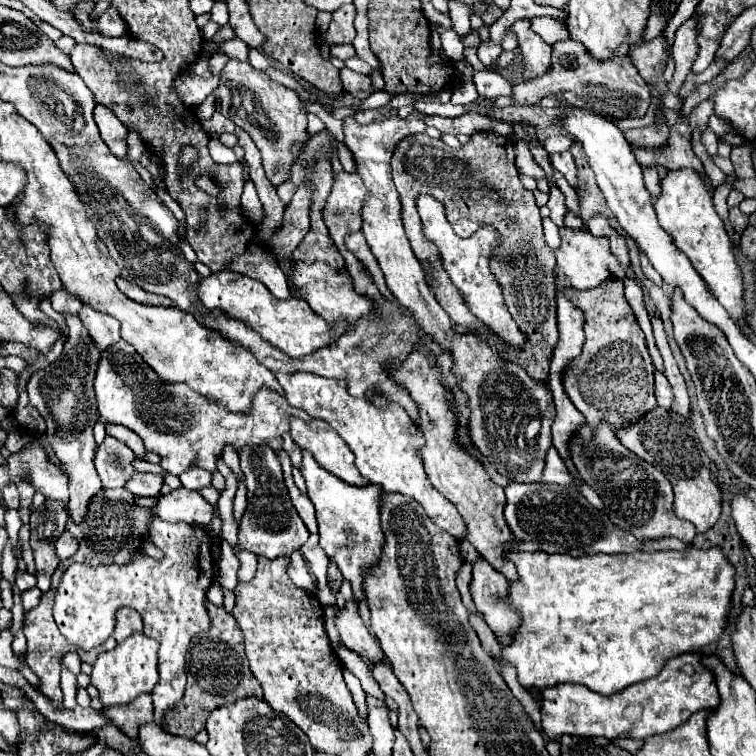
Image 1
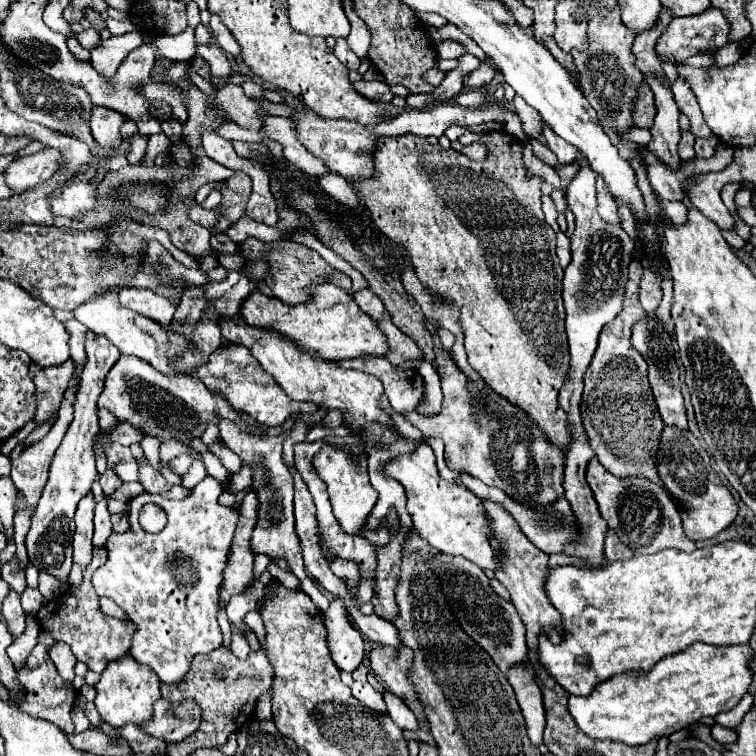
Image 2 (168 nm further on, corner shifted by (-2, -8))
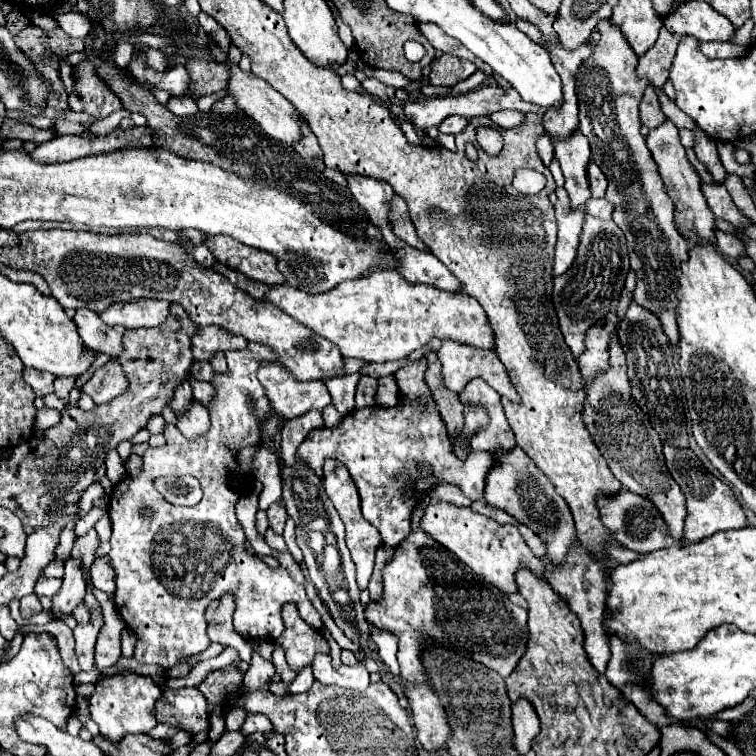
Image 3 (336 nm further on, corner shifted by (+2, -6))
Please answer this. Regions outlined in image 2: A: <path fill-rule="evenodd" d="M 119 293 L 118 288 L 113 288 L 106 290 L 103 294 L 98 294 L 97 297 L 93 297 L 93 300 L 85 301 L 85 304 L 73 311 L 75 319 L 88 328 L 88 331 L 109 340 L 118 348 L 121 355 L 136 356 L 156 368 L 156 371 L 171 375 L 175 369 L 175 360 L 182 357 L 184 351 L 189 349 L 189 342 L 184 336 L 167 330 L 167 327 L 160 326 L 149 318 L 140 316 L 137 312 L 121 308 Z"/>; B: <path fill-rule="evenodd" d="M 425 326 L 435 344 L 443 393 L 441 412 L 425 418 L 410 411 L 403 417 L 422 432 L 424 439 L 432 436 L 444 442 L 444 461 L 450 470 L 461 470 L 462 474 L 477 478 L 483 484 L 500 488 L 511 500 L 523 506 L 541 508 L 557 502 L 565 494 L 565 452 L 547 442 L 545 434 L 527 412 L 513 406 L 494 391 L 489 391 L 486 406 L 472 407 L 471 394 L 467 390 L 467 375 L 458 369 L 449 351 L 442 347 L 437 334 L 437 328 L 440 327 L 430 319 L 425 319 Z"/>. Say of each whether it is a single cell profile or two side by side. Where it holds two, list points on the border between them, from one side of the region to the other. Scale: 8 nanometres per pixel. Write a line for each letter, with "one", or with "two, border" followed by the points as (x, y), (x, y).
A: one
B: one

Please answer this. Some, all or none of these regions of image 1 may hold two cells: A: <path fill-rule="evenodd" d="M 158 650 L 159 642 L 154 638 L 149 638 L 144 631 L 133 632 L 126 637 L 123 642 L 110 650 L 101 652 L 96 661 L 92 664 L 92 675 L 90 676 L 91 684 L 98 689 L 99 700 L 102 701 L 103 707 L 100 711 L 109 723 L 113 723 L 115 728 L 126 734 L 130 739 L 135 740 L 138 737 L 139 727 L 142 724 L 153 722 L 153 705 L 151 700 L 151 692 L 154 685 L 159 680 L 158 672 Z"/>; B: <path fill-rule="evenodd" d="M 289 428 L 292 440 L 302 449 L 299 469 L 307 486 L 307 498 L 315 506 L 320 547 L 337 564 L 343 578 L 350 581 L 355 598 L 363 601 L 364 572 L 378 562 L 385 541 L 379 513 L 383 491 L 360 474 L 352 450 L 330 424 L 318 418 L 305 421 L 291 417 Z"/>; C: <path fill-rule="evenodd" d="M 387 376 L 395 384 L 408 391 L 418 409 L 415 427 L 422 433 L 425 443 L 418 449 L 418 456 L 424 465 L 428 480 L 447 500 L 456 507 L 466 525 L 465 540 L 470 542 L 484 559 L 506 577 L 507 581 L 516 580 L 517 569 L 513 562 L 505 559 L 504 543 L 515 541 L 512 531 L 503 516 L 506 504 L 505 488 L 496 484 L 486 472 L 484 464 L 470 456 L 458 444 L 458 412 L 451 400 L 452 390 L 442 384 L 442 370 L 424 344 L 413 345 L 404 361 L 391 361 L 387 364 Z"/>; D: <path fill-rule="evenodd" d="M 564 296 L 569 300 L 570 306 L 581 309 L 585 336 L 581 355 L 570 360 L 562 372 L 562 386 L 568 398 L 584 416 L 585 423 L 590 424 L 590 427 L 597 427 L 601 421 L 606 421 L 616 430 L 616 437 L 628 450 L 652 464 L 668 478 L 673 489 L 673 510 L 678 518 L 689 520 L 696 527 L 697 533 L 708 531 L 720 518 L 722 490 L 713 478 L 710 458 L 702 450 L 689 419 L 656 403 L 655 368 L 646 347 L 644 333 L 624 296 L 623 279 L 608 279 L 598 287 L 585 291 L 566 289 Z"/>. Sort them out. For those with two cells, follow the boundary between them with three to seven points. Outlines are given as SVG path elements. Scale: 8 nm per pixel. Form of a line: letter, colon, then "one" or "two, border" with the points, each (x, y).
A: two, border (150, 693), (141, 693), (127, 703), (103, 707)
B: two, border (302, 450), (307, 450), (326, 470), (344, 481), (355, 485), (368, 483)
C: one
D: two, border (656, 406), (637, 420), (616, 430)

